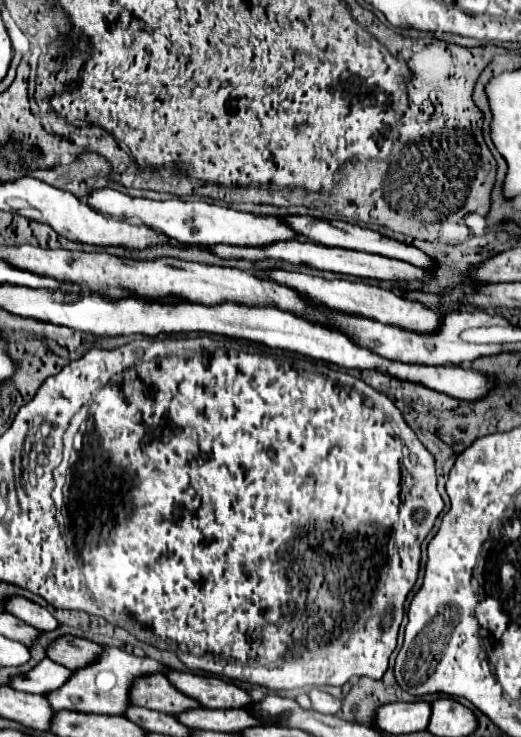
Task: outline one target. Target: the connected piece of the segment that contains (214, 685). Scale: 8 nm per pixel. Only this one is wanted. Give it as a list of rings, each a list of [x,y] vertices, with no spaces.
[[[171,669],[171,673],[165,673],[165,677],[169,677],[171,685],[175,685],[181,693],[195,697],[195,701],[199,701],[203,707],[209,707],[209,709],[229,709],[229,707],[241,709],[253,703],[249,693],[245,693],[237,685],[227,683],[219,677],[193,675],[177,669]]]

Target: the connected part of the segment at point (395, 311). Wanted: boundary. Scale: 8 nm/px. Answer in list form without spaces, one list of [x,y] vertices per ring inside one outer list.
[[[271,269],[267,271],[267,277],[279,285],[287,285],[295,291],[299,291],[305,299],[315,301],[315,303],[325,303],[327,307],[333,309],[341,309],[347,313],[363,315],[381,323],[389,323],[389,325],[397,325],[409,331],[417,331],[417,333],[431,333],[433,329],[437,329],[439,325],[439,313],[433,309],[423,307],[421,303],[411,303],[407,299],[403,299],[401,295],[381,289],[381,287],[371,287],[365,283],[349,283],[349,281],[325,281],[321,277],[309,277],[303,273],[287,273],[281,269]]]

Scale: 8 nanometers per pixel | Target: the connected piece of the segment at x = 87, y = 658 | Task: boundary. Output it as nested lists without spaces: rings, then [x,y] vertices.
[[[61,635],[47,647],[47,657],[67,669],[79,669],[95,661],[101,647],[89,639],[73,637],[73,635]]]

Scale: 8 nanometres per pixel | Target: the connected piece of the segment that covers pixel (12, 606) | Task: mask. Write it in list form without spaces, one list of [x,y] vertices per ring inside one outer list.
[[[13,595],[13,597],[7,597],[3,601],[3,609],[15,617],[19,617],[21,621],[33,625],[35,629],[41,629],[41,631],[53,631],[59,623],[55,621],[55,617],[43,609],[41,605],[21,597],[21,595]]]

